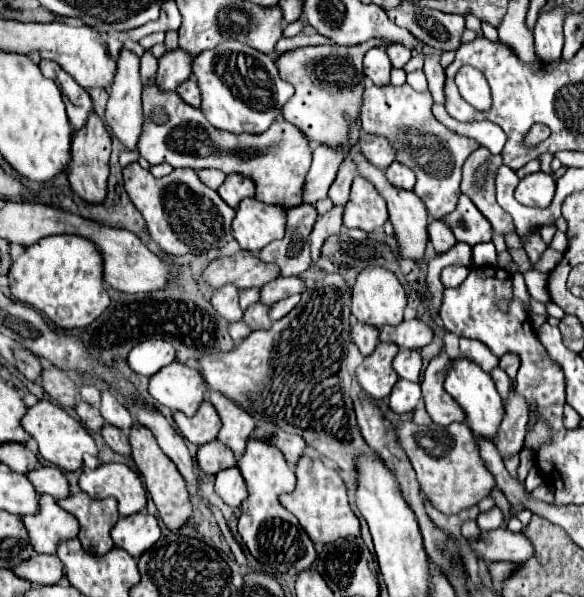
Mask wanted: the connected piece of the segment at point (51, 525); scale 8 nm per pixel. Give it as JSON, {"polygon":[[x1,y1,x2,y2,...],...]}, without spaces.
{"polygon":[[51,495,39,497,39,513,25,515,23,525,29,531,31,545,37,553,55,553,59,539,73,539,79,533,77,519,63,511]]}

